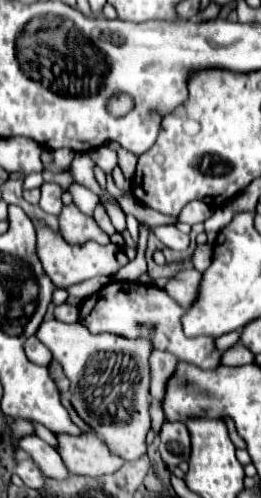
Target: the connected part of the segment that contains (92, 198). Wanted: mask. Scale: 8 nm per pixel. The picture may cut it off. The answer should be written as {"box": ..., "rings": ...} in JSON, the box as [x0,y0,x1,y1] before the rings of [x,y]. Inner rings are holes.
{"box":[68,184,100,216],"rings":[[[70,184],[68,192],[72,194],[74,204],[78,206],[78,210],[82,210],[82,214],[86,214],[86,216],[90,216],[94,212],[94,208],[98,206],[98,202],[100,202],[100,198],[94,192],[90,192],[88,188],[84,188],[80,184]]]}

